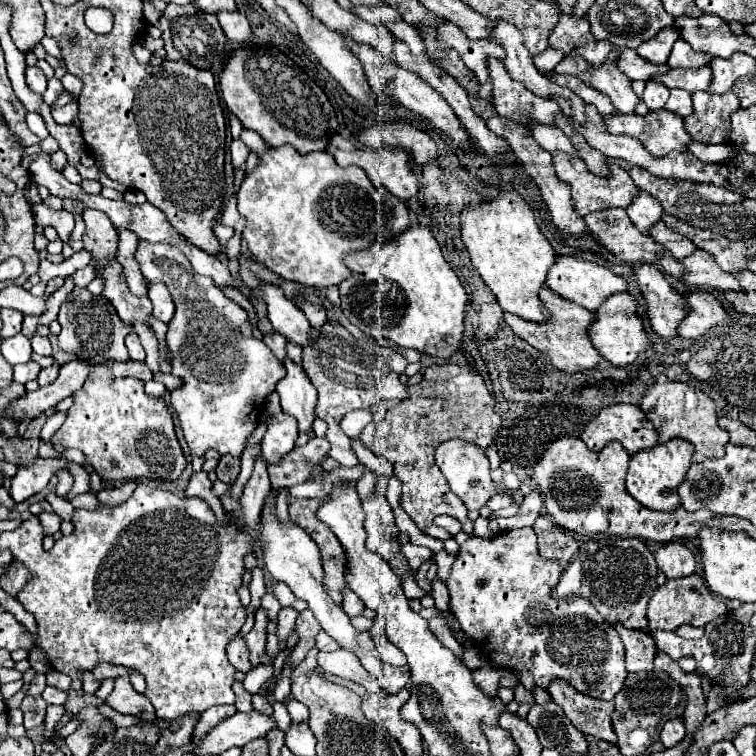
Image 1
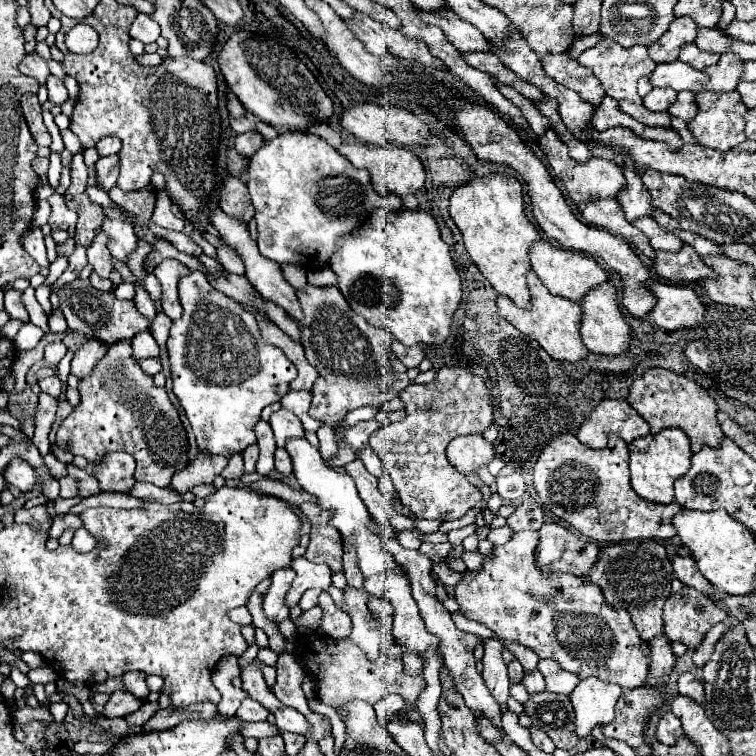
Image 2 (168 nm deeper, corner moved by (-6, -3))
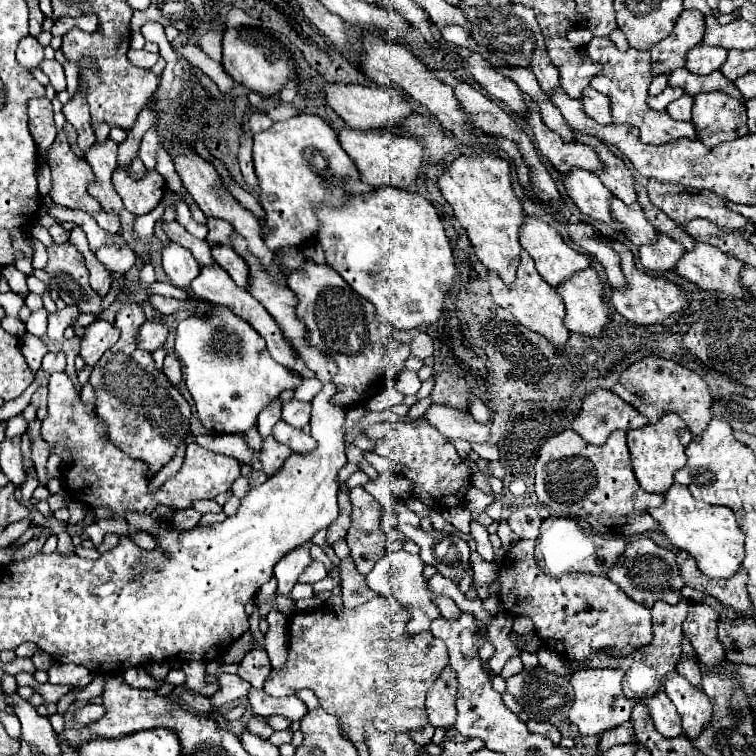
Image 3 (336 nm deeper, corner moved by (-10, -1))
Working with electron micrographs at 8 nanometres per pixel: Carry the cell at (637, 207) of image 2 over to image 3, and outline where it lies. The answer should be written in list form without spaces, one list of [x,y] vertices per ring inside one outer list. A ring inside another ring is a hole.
[[[574,132],[578,142],[584,142],[588,146],[592,146],[596,150],[596,154],[600,156],[600,160],[604,162],[604,170],[598,172],[598,178],[602,180],[602,184],[606,188],[610,188],[610,192],[620,198],[624,204],[634,204],[636,202],[636,180],[632,176],[632,172],[626,168],[624,160],[618,158],[614,152],[608,150],[608,146],[604,142],[600,142],[594,136],[584,136]]]

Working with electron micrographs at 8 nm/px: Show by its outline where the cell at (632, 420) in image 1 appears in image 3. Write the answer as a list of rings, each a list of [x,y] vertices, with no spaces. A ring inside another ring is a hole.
[[[594,390],[582,400],[582,412],[574,420],[572,428],[590,444],[602,446],[614,430],[634,430],[648,424],[628,402],[618,398],[610,390]]]

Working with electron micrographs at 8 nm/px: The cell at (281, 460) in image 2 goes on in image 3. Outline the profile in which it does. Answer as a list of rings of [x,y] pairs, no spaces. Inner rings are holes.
[[[274,438],[270,440],[264,440],[264,446],[262,446],[262,452],[260,452],[260,462],[262,462],[262,470],[266,474],[272,474],[276,472],[284,462],[286,458],[290,456],[290,448],[286,448],[284,444],[276,442]]]

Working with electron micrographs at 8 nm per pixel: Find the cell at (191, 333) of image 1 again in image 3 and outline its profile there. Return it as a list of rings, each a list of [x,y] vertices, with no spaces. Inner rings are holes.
[[[204,302],[208,304],[208,316],[206,314],[192,314],[186,320],[182,320],[176,328],[176,344],[174,350],[180,358],[180,362],[186,366],[184,370],[184,380],[186,380],[186,388],[194,398],[196,410],[198,410],[198,418],[204,424],[204,428],[208,428],[208,432],[212,434],[246,434],[250,428],[256,426],[256,418],[260,414],[260,410],[264,410],[270,402],[274,402],[284,390],[296,390],[302,384],[302,378],[278,364],[266,350],[266,342],[262,340],[262,336],[240,316],[236,316],[234,312],[230,312],[230,308],[222,306],[222,304],[212,304],[212,302]]]

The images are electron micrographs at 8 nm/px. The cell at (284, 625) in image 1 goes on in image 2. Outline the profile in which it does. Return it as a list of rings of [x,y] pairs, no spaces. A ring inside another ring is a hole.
[[[294,558],[292,568],[296,570],[296,578],[286,596],[286,604],[290,608],[298,604],[298,600],[302,598],[306,590],[310,588],[328,590],[330,588],[330,568],[326,564],[314,564],[314,562],[308,562],[306,558]]]

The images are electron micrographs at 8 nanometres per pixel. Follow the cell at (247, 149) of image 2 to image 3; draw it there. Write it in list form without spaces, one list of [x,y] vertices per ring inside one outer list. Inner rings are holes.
[[[254,112],[250,116],[250,120],[248,120],[248,128],[250,128],[252,136],[258,134],[258,132],[264,132],[266,128],[270,128],[270,124],[272,124],[272,120],[266,114],[262,114],[262,112]]]

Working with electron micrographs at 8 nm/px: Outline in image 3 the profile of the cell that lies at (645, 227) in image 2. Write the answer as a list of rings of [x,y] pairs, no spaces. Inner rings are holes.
[[[614,198],[612,200],[612,212],[614,212],[614,218],[620,220],[624,226],[622,234],[628,240],[632,240],[636,246],[658,242],[658,230],[650,224],[650,220],[646,220],[644,210],[638,202],[626,206],[626,204],[622,204],[622,200]]]

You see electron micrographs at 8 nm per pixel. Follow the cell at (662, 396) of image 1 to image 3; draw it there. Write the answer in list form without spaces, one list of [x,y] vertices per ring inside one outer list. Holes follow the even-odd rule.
[[[648,356],[640,362],[632,364],[622,376],[620,382],[612,388],[614,394],[618,394],[622,400],[632,404],[640,414],[644,414],[652,424],[658,422],[664,414],[678,414],[690,428],[692,438],[698,442],[702,438],[704,428],[712,420],[712,394],[708,384],[692,370],[664,358]]]

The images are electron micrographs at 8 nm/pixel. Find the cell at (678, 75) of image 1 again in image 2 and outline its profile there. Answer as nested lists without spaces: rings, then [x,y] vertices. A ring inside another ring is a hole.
[[[722,54],[720,62],[704,70],[710,76],[710,82],[706,84],[706,90],[736,90],[736,84],[742,78],[742,60],[736,54]]]

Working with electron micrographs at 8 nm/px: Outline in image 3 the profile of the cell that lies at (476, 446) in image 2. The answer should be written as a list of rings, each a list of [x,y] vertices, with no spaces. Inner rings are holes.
[[[430,406],[424,416],[428,418],[430,424],[434,424],[450,440],[460,438],[470,444],[490,442],[490,428],[484,424],[478,424],[470,414],[462,414],[446,406]]]

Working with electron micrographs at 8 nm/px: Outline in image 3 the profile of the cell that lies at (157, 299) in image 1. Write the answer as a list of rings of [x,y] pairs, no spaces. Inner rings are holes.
[[[170,244],[168,248],[164,248],[162,266],[176,288],[186,288],[200,274],[200,266],[194,256],[190,256],[190,252],[186,252],[186,248],[178,244]]]

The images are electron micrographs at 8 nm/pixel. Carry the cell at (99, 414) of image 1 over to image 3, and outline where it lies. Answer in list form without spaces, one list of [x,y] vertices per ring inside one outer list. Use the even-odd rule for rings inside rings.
[[[126,304],[116,314],[120,340],[96,362],[90,384],[96,394],[96,414],[108,426],[108,438],[130,458],[146,462],[146,476],[154,478],[174,456],[178,446],[190,436],[190,404],[174,384],[156,372],[152,354],[134,348],[134,336],[146,322],[138,304]]]

